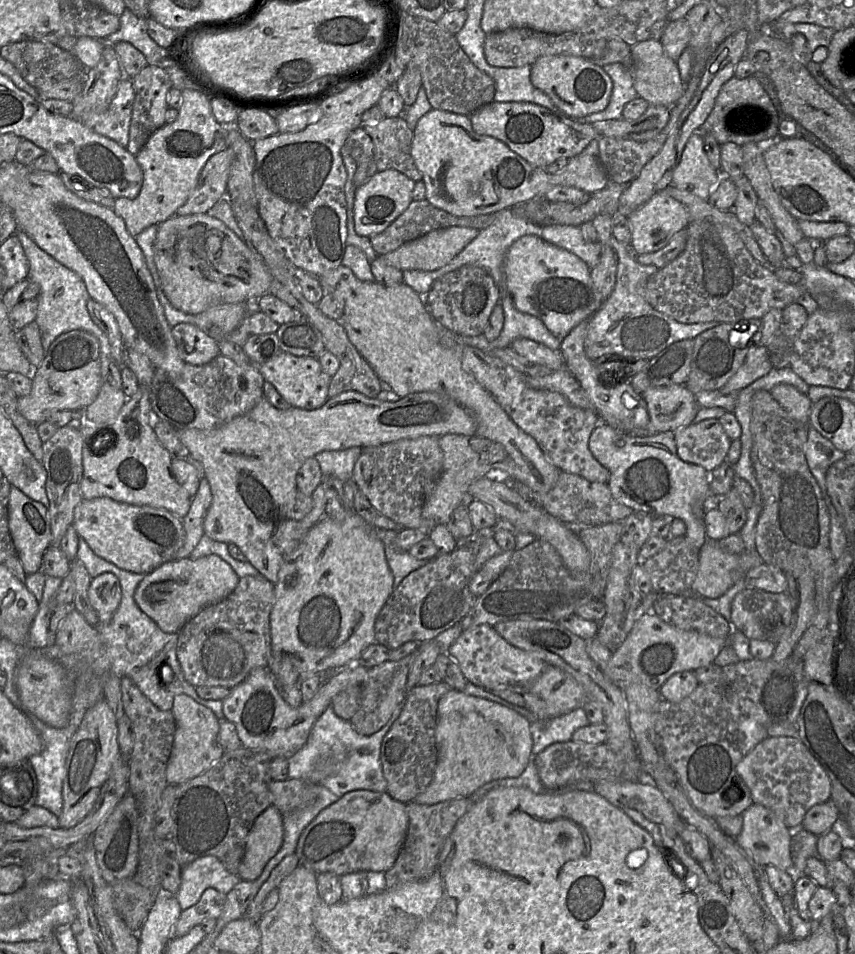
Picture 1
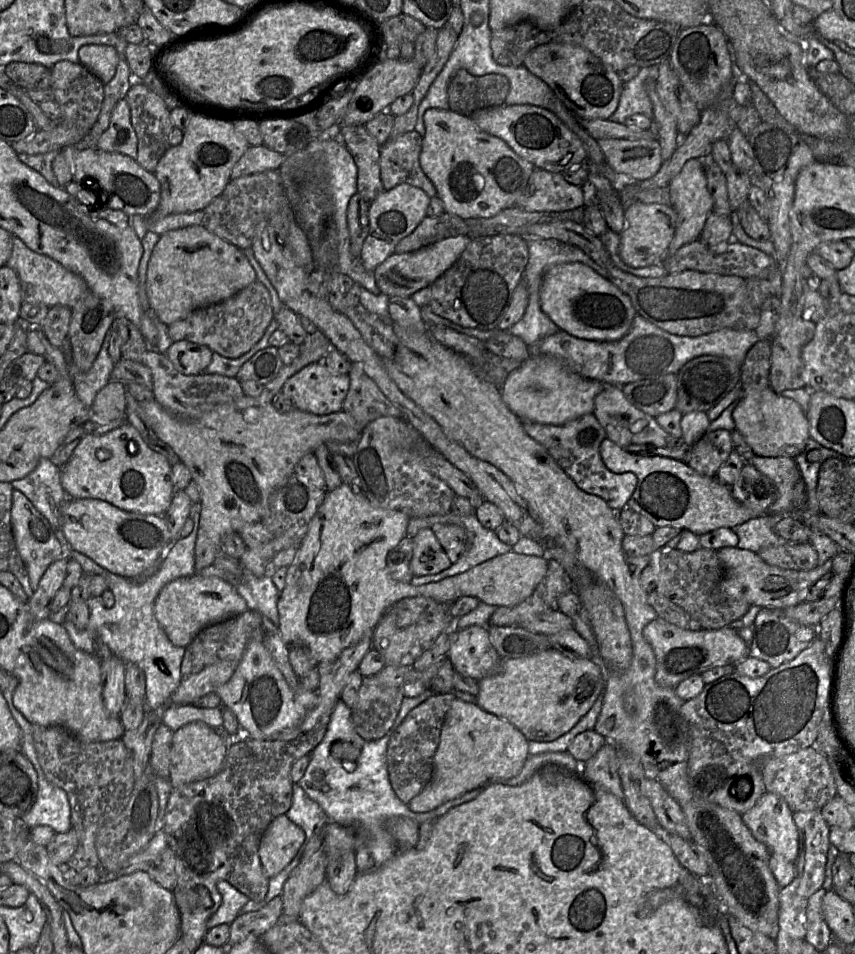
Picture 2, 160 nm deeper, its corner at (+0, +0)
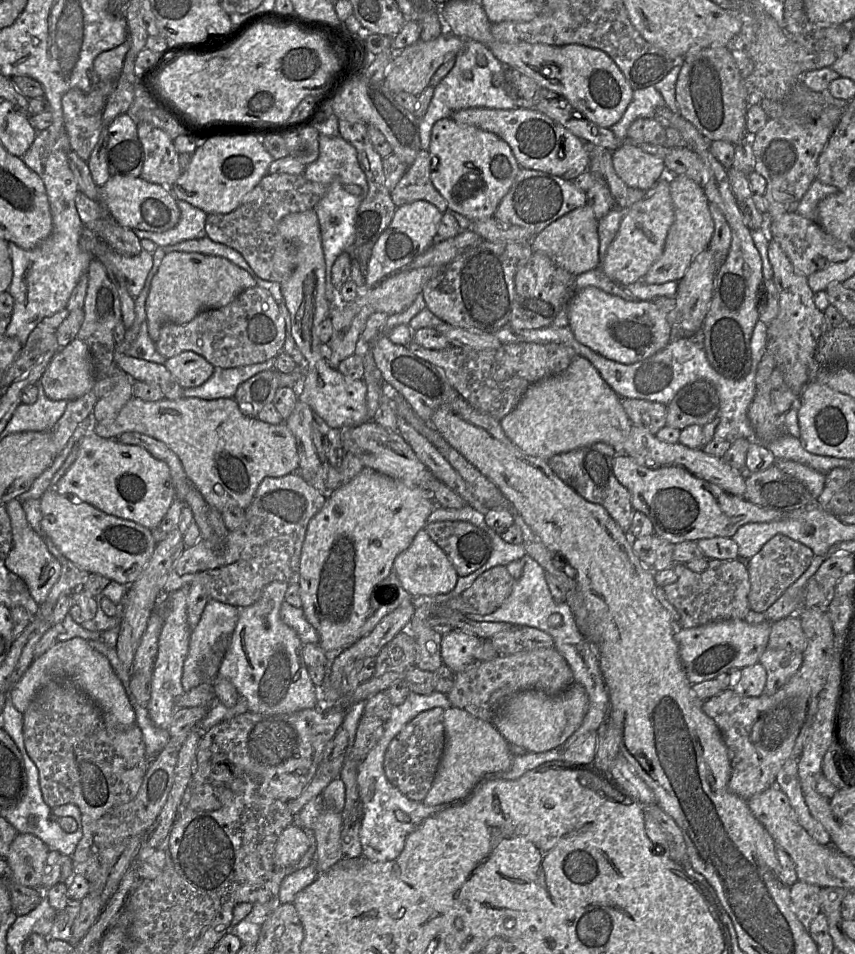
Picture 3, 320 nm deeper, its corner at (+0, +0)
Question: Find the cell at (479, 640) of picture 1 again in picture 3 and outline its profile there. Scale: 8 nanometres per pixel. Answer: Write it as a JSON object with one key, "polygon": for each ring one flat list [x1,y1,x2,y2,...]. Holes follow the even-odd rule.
{"polygon":[[453,630,443,636,441,641,441,658,443,664,454,673,472,666,475,653,482,644,482,639,474,634]]}

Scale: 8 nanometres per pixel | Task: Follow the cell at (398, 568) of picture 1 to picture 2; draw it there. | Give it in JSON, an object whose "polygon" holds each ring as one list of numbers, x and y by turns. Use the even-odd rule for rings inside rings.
{"polygon":[[449,512,445,515,434,515,420,518,411,518,406,531,406,537,413,538,421,529,431,528,434,524,454,524,463,527,467,531,469,537,469,548,462,555,462,557,456,562,453,563,449,568,443,570,442,572,434,575,426,576,413,576,411,579,412,586,421,586,429,583,439,582,445,578,452,577,458,574,462,574,479,564,482,564,485,561,488,561,496,556,506,554,512,551,512,546,509,546,503,543,497,536,496,532,490,529,485,528,480,521,478,520,475,512,470,515,457,515,452,512]]}

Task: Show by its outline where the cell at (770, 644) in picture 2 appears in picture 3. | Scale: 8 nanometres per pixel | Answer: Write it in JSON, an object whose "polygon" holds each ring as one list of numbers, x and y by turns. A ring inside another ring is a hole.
{"polygon":[[767,647,758,662,767,674,764,694,776,693,799,670,802,662,803,653,801,652]]}

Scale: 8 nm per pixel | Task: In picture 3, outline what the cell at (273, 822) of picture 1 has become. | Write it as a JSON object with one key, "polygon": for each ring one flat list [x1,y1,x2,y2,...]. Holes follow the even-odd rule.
{"polygon":[[294,823,286,827,279,836,275,851,275,868,297,863,310,847,310,840,304,830]]}

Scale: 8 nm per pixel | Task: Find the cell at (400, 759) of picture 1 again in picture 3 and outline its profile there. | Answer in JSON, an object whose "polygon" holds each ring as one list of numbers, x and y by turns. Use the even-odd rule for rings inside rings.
{"polygon":[[443,708,424,711,411,720,390,742,384,771,389,782,407,798,422,802,434,781,445,748]]}

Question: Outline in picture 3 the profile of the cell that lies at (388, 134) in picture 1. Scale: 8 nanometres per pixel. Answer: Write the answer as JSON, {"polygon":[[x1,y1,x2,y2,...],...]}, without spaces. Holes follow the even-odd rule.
{"polygon":[[421,149,414,162,390,192,394,205,400,207,417,200,424,200,433,204,442,213,446,212,448,210,447,202,433,186,430,173,430,152]]}

